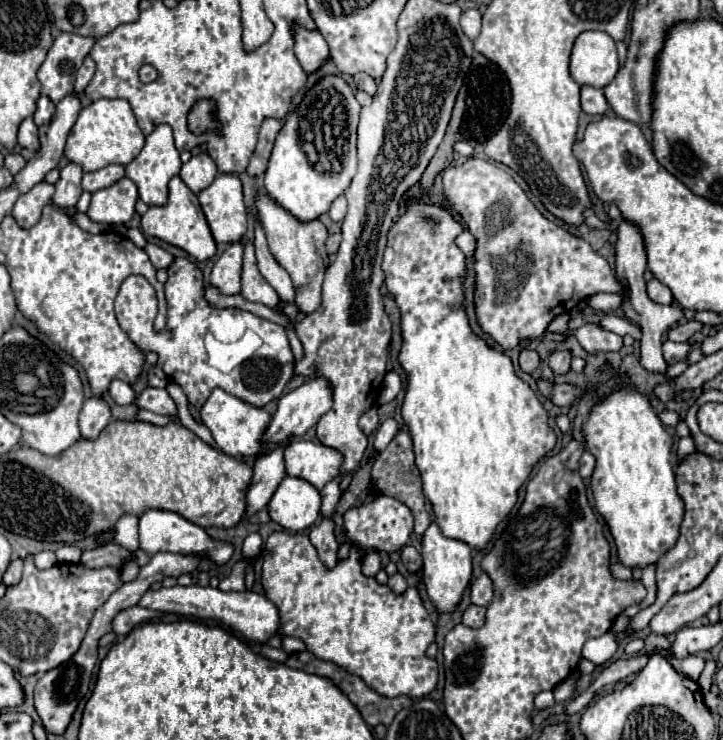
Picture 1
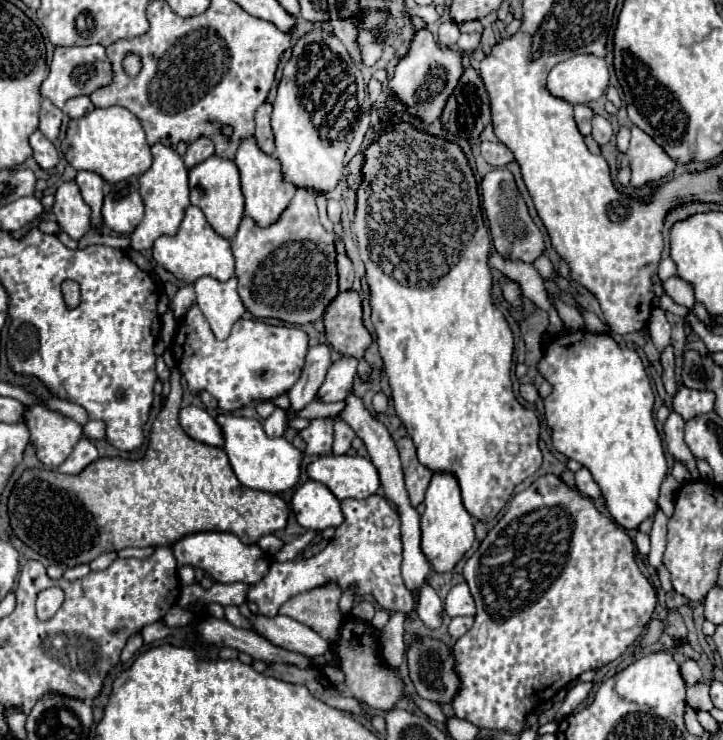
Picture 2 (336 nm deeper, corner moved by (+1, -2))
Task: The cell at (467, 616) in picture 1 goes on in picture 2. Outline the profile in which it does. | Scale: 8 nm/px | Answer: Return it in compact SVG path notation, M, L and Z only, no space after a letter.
M465 616L465 618L451 618L451 622L449 622L449 634L451 634L453 642L459 640L471 626L473 626L473 618L471 618L471 616Z

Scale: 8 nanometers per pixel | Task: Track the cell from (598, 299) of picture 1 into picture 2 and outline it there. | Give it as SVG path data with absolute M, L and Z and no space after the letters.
M655 308L653 314L651 314L651 320L649 320L649 332L651 332L651 340L655 344L655 348L659 352L663 352L667 346L669 346L669 334L671 334L671 326L665 318L665 312Z

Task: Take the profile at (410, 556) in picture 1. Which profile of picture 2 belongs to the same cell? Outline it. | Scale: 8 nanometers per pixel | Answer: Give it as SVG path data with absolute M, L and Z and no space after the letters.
M425 584L425 588L421 588L421 596L417 596L417 614L427 628L433 630L441 626L443 604L429 584Z

